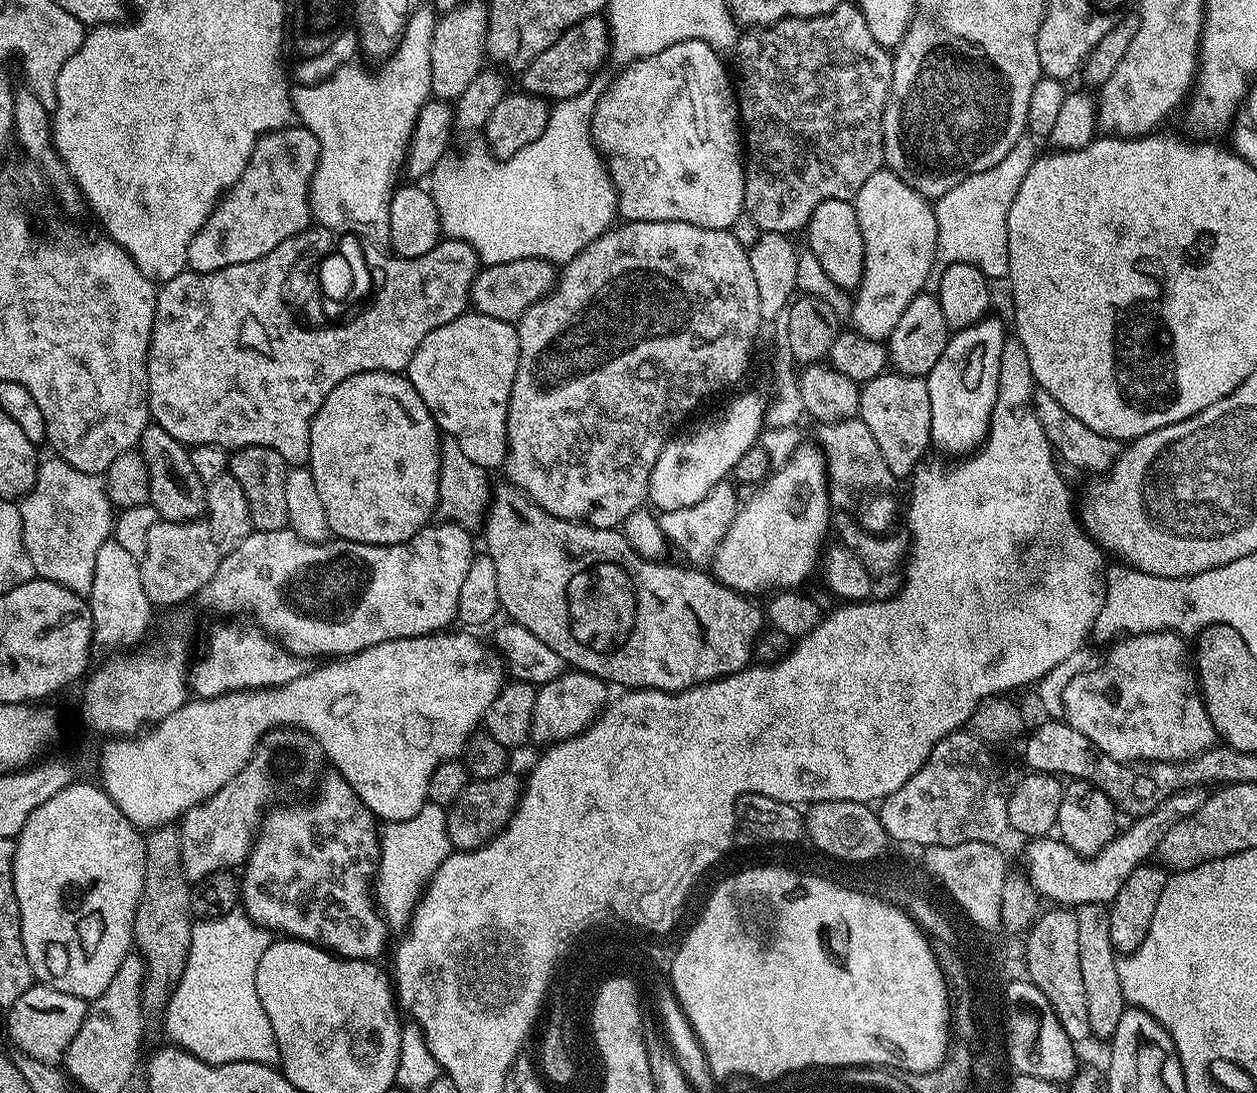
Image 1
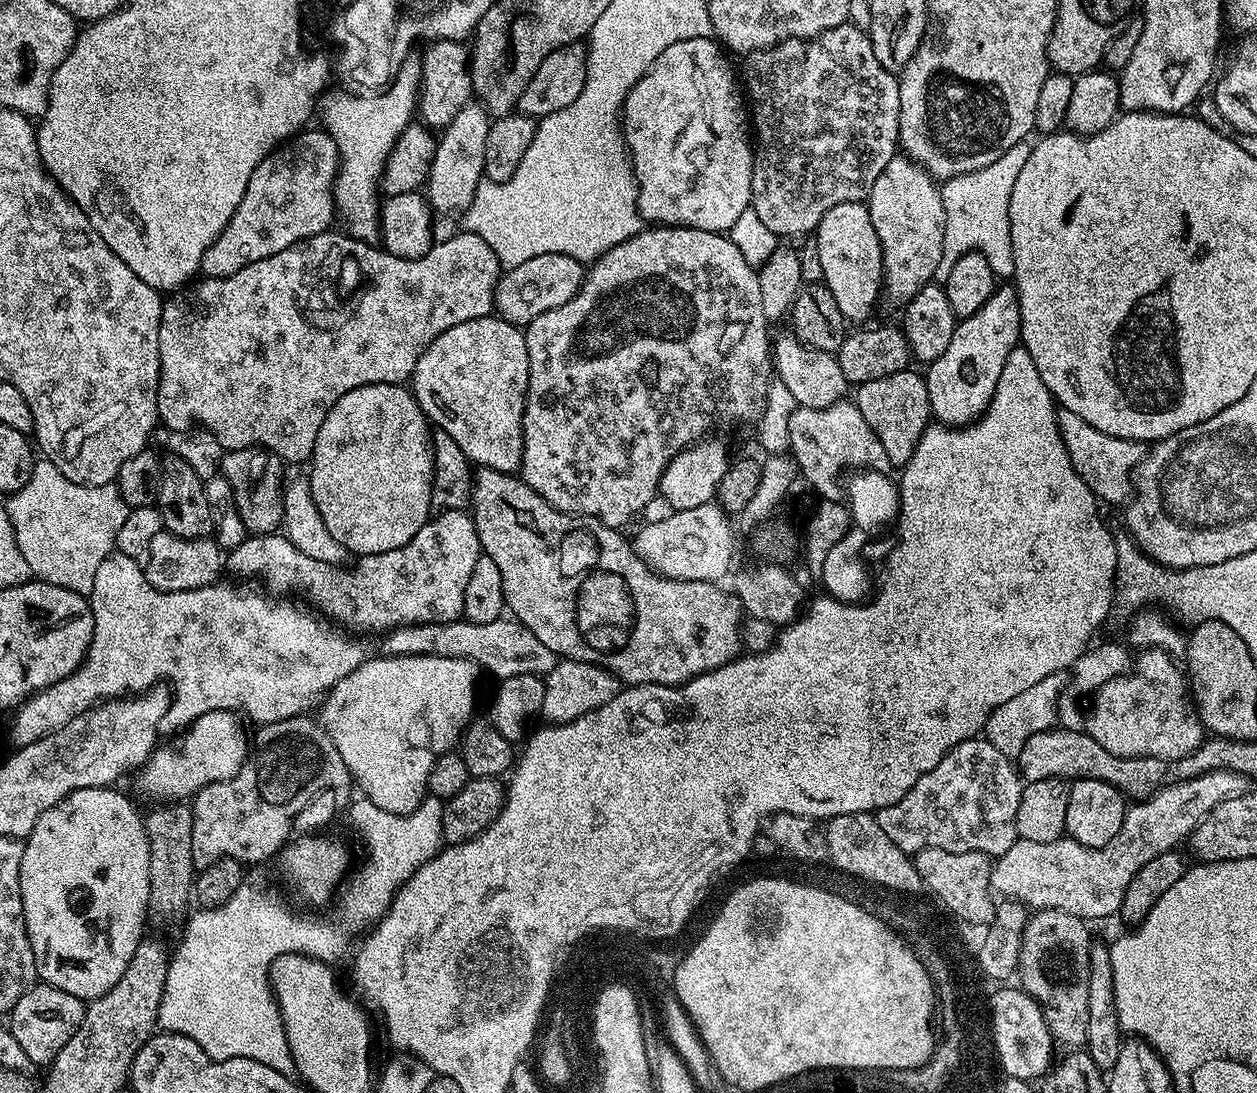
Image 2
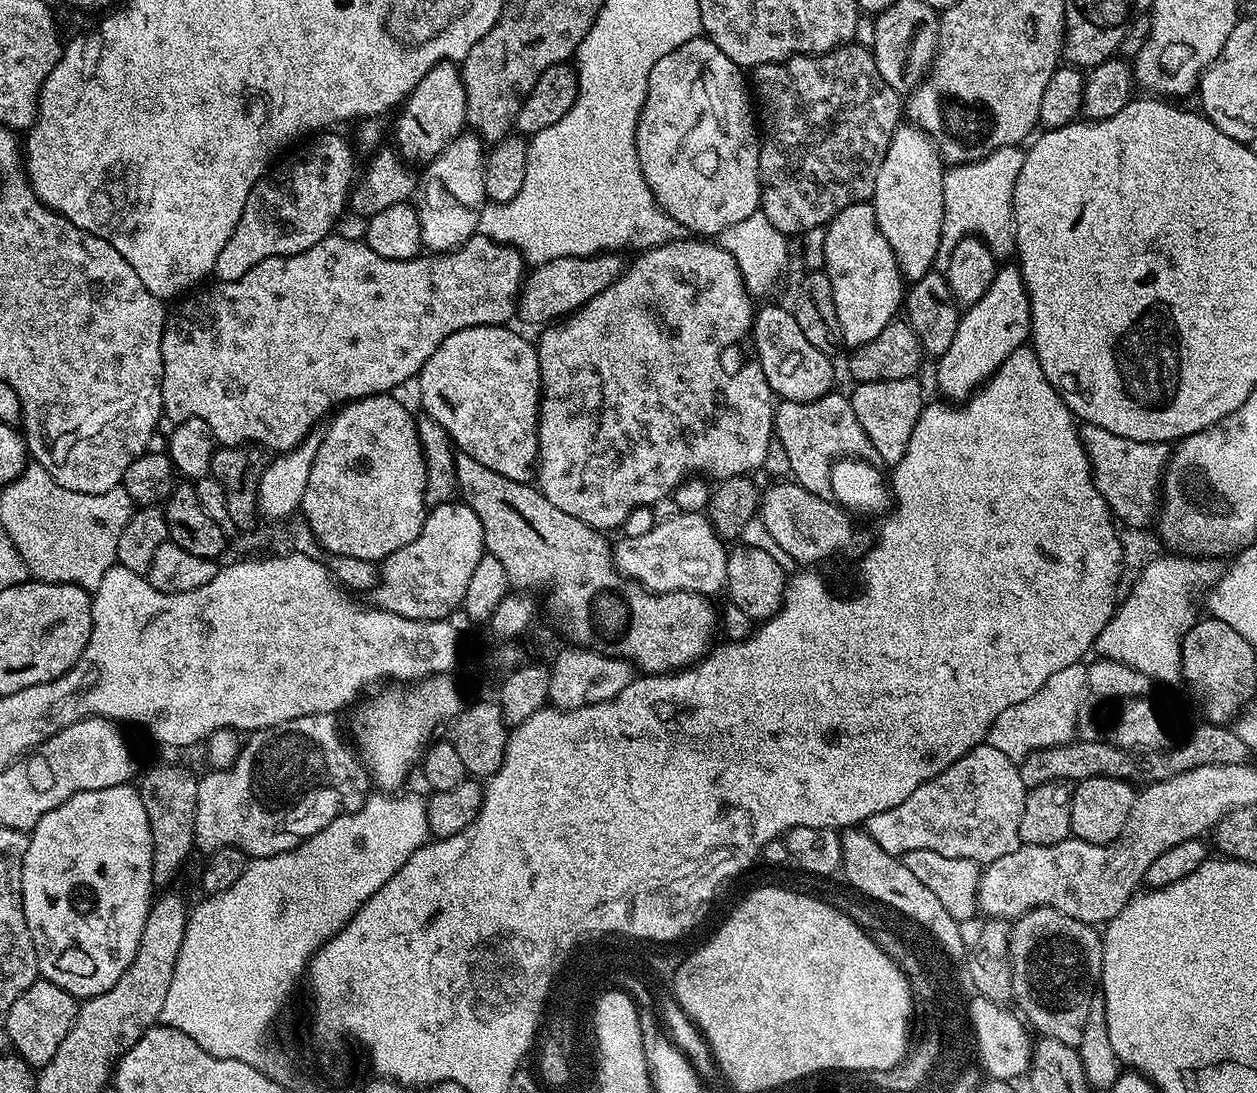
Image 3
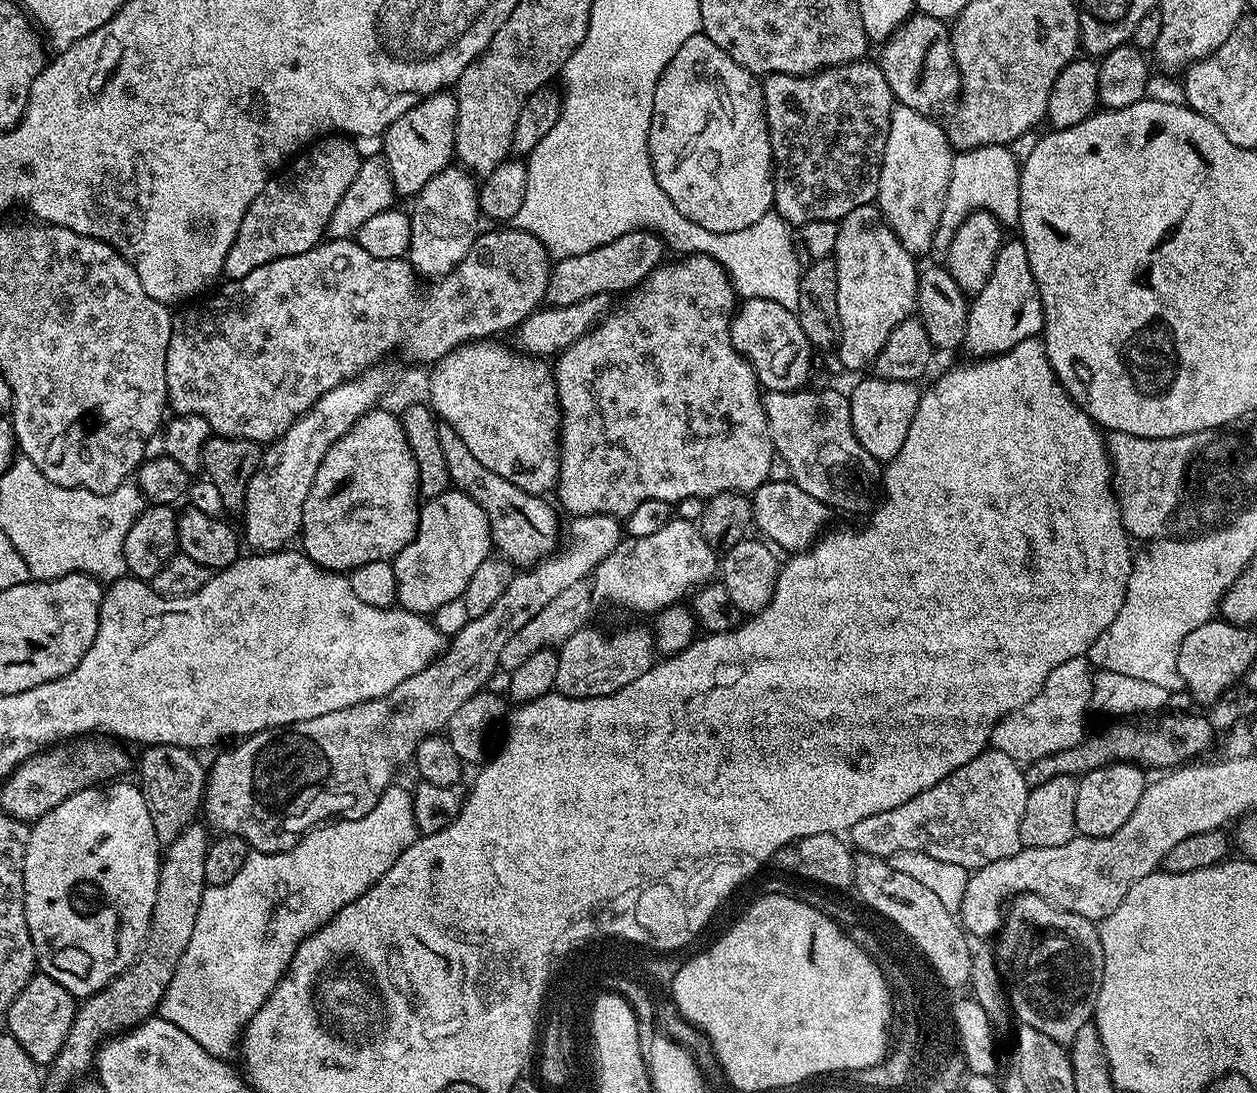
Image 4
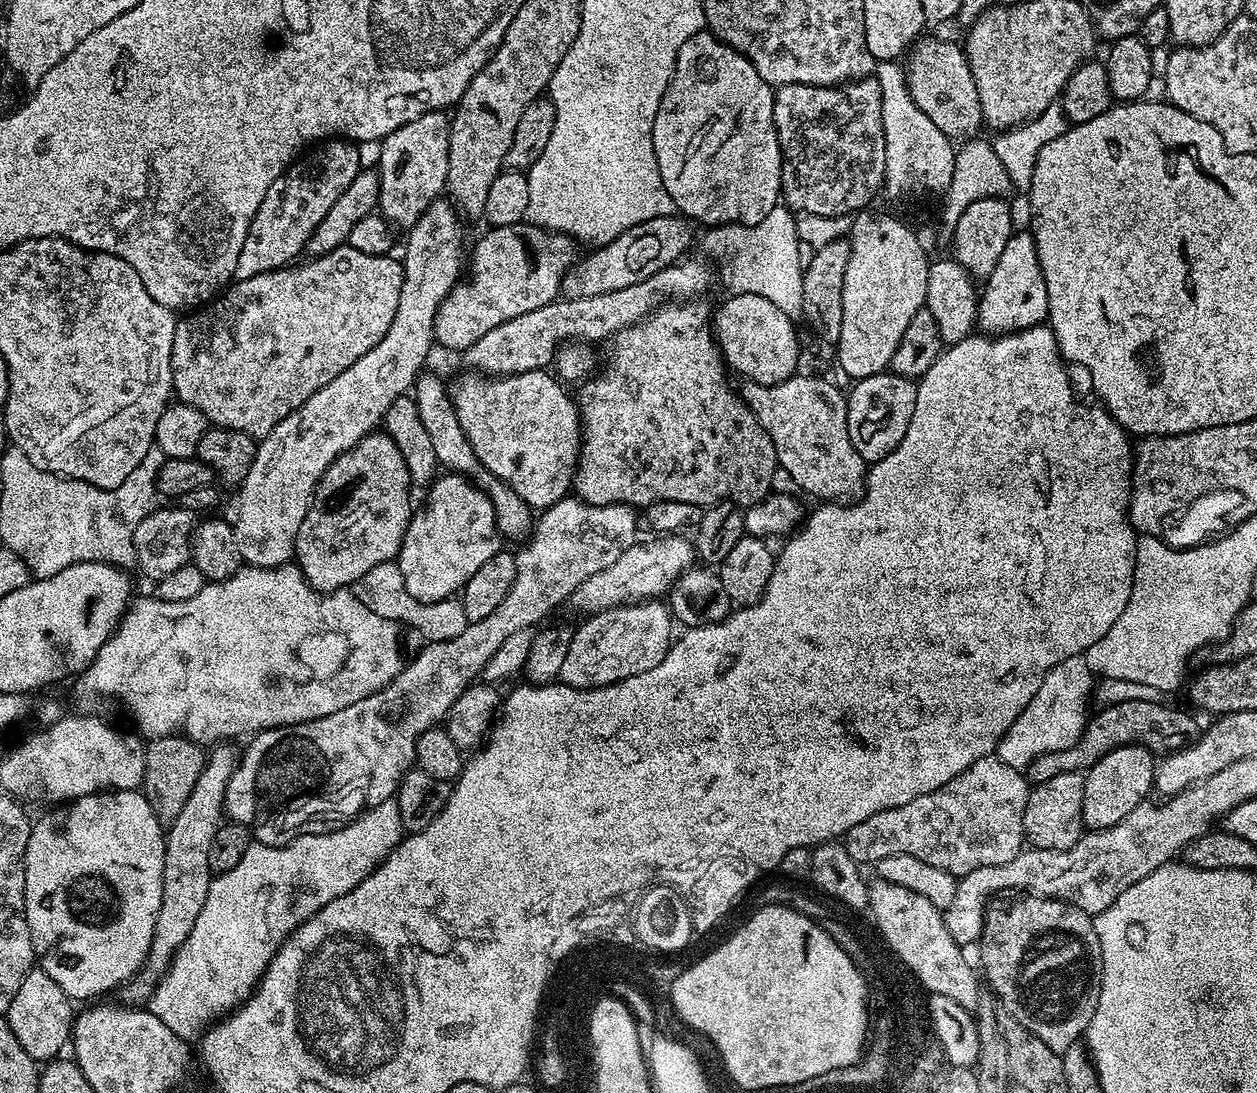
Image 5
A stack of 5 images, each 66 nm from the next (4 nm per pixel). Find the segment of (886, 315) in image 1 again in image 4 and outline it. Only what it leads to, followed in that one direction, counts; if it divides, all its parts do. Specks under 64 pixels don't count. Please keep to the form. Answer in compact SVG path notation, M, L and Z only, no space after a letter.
M905 104L893 107L875 199L898 242L913 254L931 253L934 234L942 218L942 206L946 206L946 186L950 186L954 149L948 142L947 131L932 120L935 119Z

